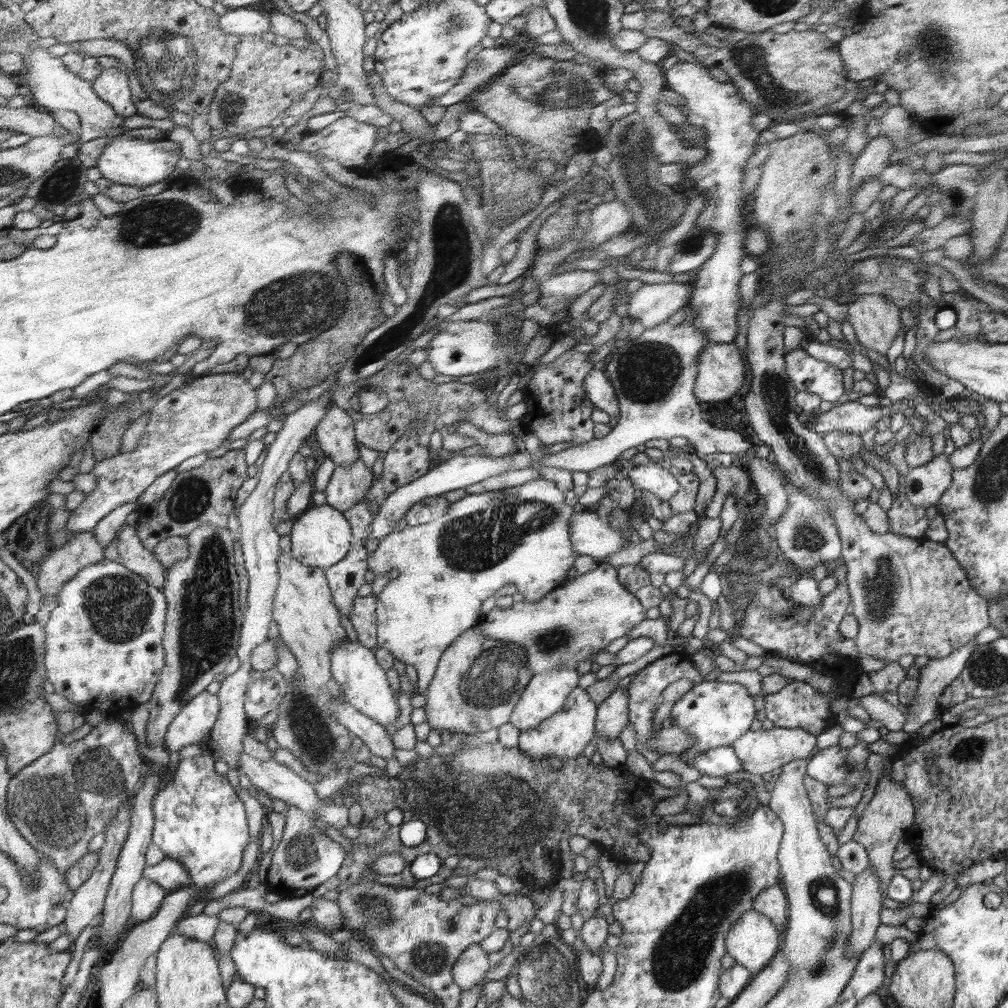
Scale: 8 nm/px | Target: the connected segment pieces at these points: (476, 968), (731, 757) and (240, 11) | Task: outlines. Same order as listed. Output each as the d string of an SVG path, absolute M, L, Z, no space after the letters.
M471 944L456 962L452 976L463 990L474 988L490 970L488 951L481 945Z
M732 746L714 748L709 754L694 756L694 758L686 758L681 754L679 758L689 767L696 768L700 773L708 776L726 778L727 775L742 772L742 763Z
M245 7L228 9L226 14L220 17L220 24L225 33L243 37L250 34L261 35L262 32L268 31L270 21L258 10L248 10Z

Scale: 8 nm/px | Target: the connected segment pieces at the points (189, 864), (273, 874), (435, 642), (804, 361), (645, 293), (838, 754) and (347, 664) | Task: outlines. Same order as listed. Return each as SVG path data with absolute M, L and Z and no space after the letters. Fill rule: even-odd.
M213 753L201 754L201 756L195 758L184 758L184 760L174 767L176 771L172 780L164 785L154 800L155 829L152 843L159 846L166 857L179 860L186 867L188 874L191 874L192 885L198 885L204 888L206 888L206 886L216 886L220 882L230 878L239 868L244 868L244 860L248 860L248 845L252 844L252 832L247 816L246 804L241 797L236 794L236 791L234 791L232 780L228 780L228 776L224 776L224 772L220 772L220 768L216 768L217 760L217 754Z
M293 804L289 805L286 814L284 835L274 850L264 885L268 891L282 897L304 896L336 876L347 858L347 852L338 842L334 842L318 829L314 819L306 816Z
M537 478L531 480L522 487L508 488L500 491L486 492L484 494L470 494L462 500L458 500L449 505L449 509L440 515L436 520L423 525L406 525L402 530L396 530L386 538L379 541L373 555L367 557L367 570L373 570L374 574L380 572L388 573L390 570L398 570L398 577L390 579L389 583L383 588L378 597L378 643L382 648L386 648L393 656L414 666L417 670L418 686L417 692L426 695L430 683L434 679L436 670L439 666L442 654L458 639L464 631L480 624L484 620L484 604L492 600L492 595L498 592L507 584L515 584L518 592L524 595L524 601L536 602L554 591L556 587L565 582L568 571L575 566L575 560L579 558L579 553L574 550L571 541L571 518L575 515L574 505L566 503L564 492L557 488L556 483L550 479Z
M798 348L786 355L787 372L800 392L812 392L837 404L838 398L844 392L842 371L828 362L816 360L809 356L804 349Z
M691 282L644 284L628 300L628 317L635 318L645 329L666 323L677 310L691 300Z
M859 740L859 743L847 750L837 745L814 752L806 760L807 776L828 786L856 785L868 770L867 759L872 754L867 748L868 745Z
M344 639L331 654L332 671L335 680L342 686L343 696L356 711L378 722L382 727L392 725L392 722L400 716L400 708L394 698L394 690L388 682L384 668L376 662L374 652L364 648L359 642L350 642Z

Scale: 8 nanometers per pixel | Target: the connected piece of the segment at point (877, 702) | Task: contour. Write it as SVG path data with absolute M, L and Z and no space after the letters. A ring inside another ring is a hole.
M876 692L857 699L858 703L862 704L862 707L868 713L874 725L883 726L886 730L892 732L902 731L902 726L906 722L906 716L899 707L892 706Z

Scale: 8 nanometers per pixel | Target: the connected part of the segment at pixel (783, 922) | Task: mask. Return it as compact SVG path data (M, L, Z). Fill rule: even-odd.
M782 884L771 886L760 892L754 900L753 909L770 917L776 928L785 930L787 927L787 919L790 917L790 901L787 899Z

